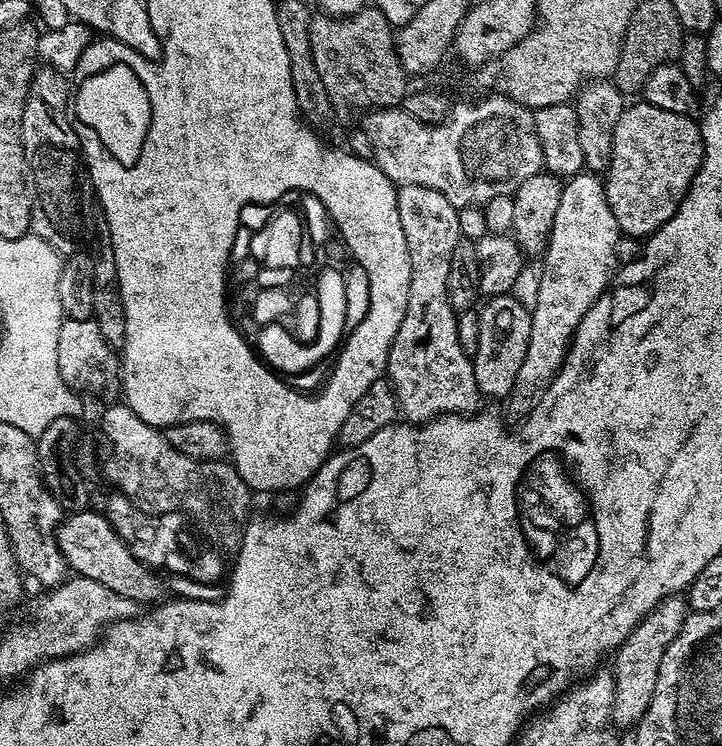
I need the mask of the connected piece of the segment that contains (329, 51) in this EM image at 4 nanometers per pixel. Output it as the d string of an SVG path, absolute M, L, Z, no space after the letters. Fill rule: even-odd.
M365 6L354 15L343 18L313 15L309 22L309 40L314 66L337 109L395 108L409 91L409 77L396 53L393 25L377 8ZM364 92L368 96L364 96Z

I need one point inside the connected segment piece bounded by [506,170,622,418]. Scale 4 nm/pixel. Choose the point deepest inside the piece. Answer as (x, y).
(579, 264)

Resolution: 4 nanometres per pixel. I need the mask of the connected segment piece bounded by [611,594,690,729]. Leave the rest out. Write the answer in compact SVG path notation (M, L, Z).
M683 595L667 596L653 612L646 614L642 620L637 622L632 633L616 649L614 653L616 697L611 719L613 725L619 726L621 729L623 729L622 727L631 729L633 726L639 725L640 719L644 717L654 698L654 686L658 686L658 670L662 666L662 658L666 654L670 642L674 642L674 638L678 638L684 620L689 614L690 607Z

